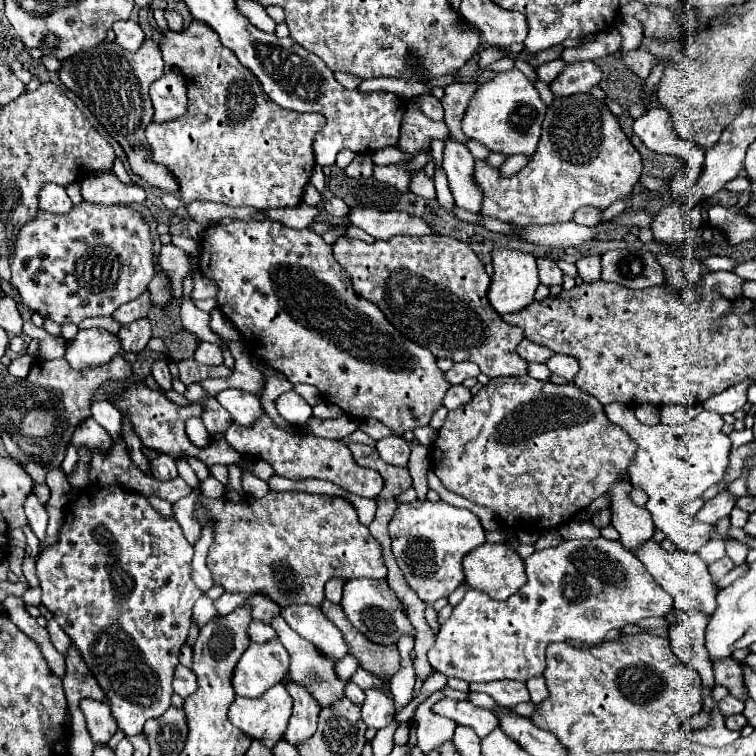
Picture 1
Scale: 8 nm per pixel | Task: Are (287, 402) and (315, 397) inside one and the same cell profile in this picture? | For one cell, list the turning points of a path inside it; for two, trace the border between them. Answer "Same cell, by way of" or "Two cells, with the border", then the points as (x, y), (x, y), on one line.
Two cells, with the border (292, 390), (296, 391), (296, 393), (298, 393), (312, 407)

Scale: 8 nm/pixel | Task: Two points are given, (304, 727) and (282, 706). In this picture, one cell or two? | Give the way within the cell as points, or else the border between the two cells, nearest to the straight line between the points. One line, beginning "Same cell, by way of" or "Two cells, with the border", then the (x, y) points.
Two cells, with the border (283, 738), (283, 736), (286, 734), (286, 729), (293, 709), (293, 699), (292, 697), (290, 697), (290, 694), (286, 689), (285, 682)

